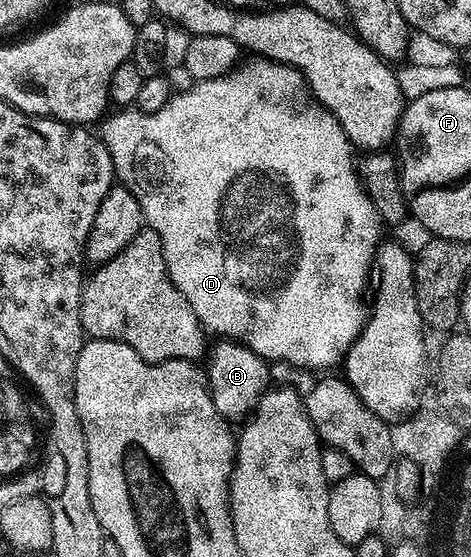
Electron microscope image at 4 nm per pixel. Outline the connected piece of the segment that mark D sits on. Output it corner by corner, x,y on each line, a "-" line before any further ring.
267,60
248,61
252,62
246,63
245,66
243,64
237,65
229,70
228,73
218,76
214,80
206,80
205,82
189,85
189,90
184,90
181,94
173,93
165,106
159,108
158,112
143,114
142,111
135,108
120,108
115,111
117,114
109,113
102,122
102,127
104,126
102,141
104,147
110,152
112,173
115,181
119,185
125,186
134,196
134,200
138,200
138,208
142,208
142,216
147,229
158,232
158,240
162,240
162,252
164,253
170,280
174,284
174,288
178,288
178,292
182,292
182,296
186,296
186,304
190,304
190,308
194,308
194,316
198,316
200,325
204,327
205,331
212,333
213,330
214,333
220,334
216,336
221,339
239,342
242,346
248,346
259,358
263,358
272,364
275,364
275,362
289,362
292,366
305,366
308,370
324,370
327,366
334,365
335,362
336,365
343,363
344,355
347,354
348,349
354,344
354,340
360,335
364,327
366,321
364,289
368,286
368,273
373,273
376,252
382,242
382,237
380,238
380,229
382,229
380,214
374,208
370,196
365,192
363,183
360,182
357,159
355,157
352,159
354,147
351,140
346,136
346,132
342,132
342,124
338,124
335,116
326,107
321,106
319,102
310,97
310,91
304,81
303,74
293,68
293,66
287,66
281,62
269,62

